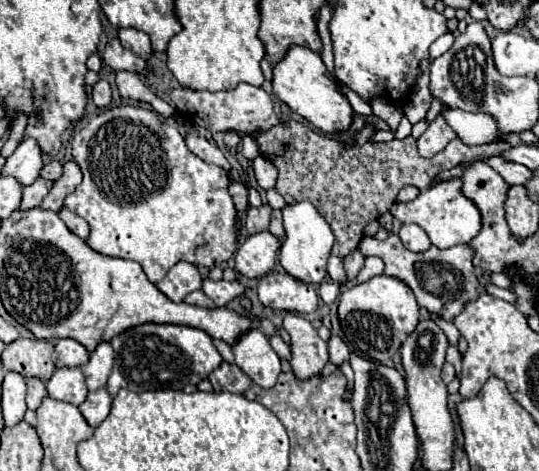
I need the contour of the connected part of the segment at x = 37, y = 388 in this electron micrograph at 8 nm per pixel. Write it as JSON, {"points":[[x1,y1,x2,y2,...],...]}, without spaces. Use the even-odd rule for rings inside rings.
{"points":[[27,377,27,407,29,409,37,409,41,405,41,399,47,395,47,389,45,389,45,383,37,377]]}

